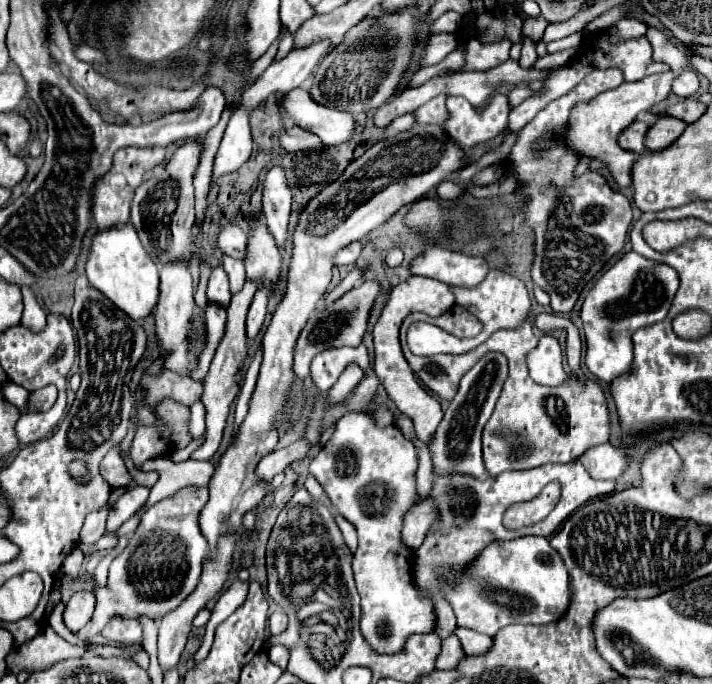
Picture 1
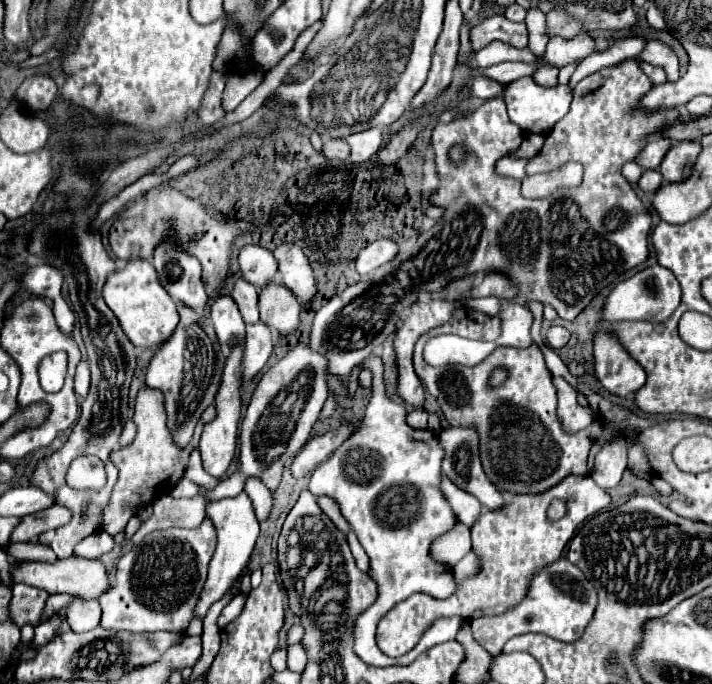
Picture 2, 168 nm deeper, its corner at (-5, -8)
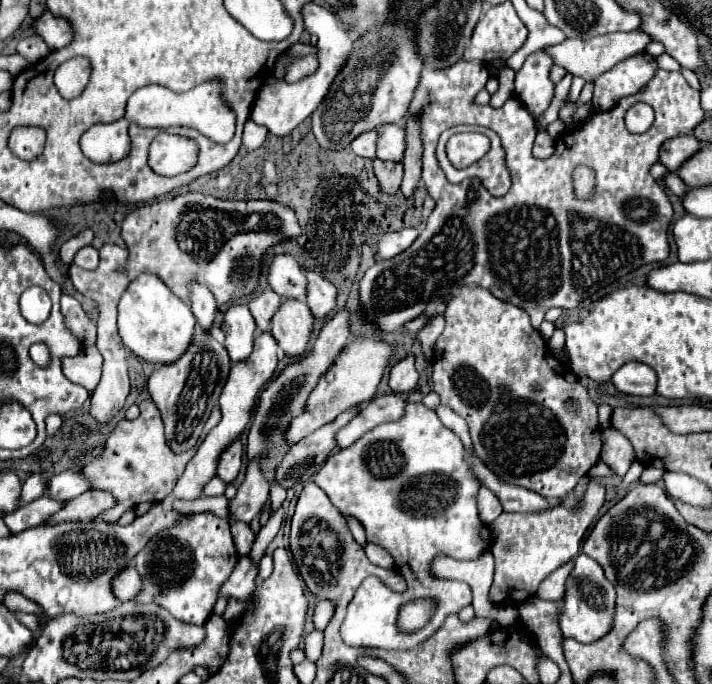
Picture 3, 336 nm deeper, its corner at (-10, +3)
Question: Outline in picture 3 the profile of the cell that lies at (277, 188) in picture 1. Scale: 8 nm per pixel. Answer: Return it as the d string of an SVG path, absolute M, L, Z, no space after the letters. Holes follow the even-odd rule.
M305 272L307 280L309 280L309 288L307 288L307 306L313 312L315 318L325 320L329 316L329 312L335 308L335 300L337 300L337 290L333 284L329 284L327 280L323 280L321 276L315 276L313 272Z

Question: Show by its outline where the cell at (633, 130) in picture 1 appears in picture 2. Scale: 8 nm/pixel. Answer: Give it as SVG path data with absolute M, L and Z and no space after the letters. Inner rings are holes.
M660 137L656 141L648 141L646 147L636 155L636 163L644 169L658 169L662 163L662 155L670 149L672 141L666 137Z

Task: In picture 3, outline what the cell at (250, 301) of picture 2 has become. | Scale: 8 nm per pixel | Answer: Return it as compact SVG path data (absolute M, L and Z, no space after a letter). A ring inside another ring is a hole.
M265 290L263 294L253 296L249 300L249 310L261 332L271 330L271 318L279 310L279 306L281 306L281 296L277 296L273 290Z

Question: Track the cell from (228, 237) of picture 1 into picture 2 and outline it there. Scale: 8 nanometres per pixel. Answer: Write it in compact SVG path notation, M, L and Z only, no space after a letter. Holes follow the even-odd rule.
M260 245L242 247L242 251L238 255L238 263L240 263L242 277L246 281L250 281L252 285L256 285L258 289L268 279L274 279L274 275L276 275L276 259L274 259L274 255L268 249L260 247Z

